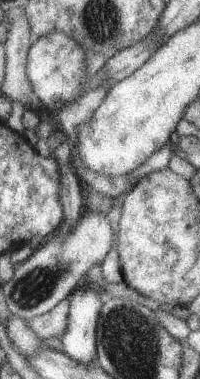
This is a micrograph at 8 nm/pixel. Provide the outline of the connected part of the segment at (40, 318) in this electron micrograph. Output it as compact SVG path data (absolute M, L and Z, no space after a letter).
M70 296L64 297L53 309L26 321L27 325L41 338L60 338L66 330Z

